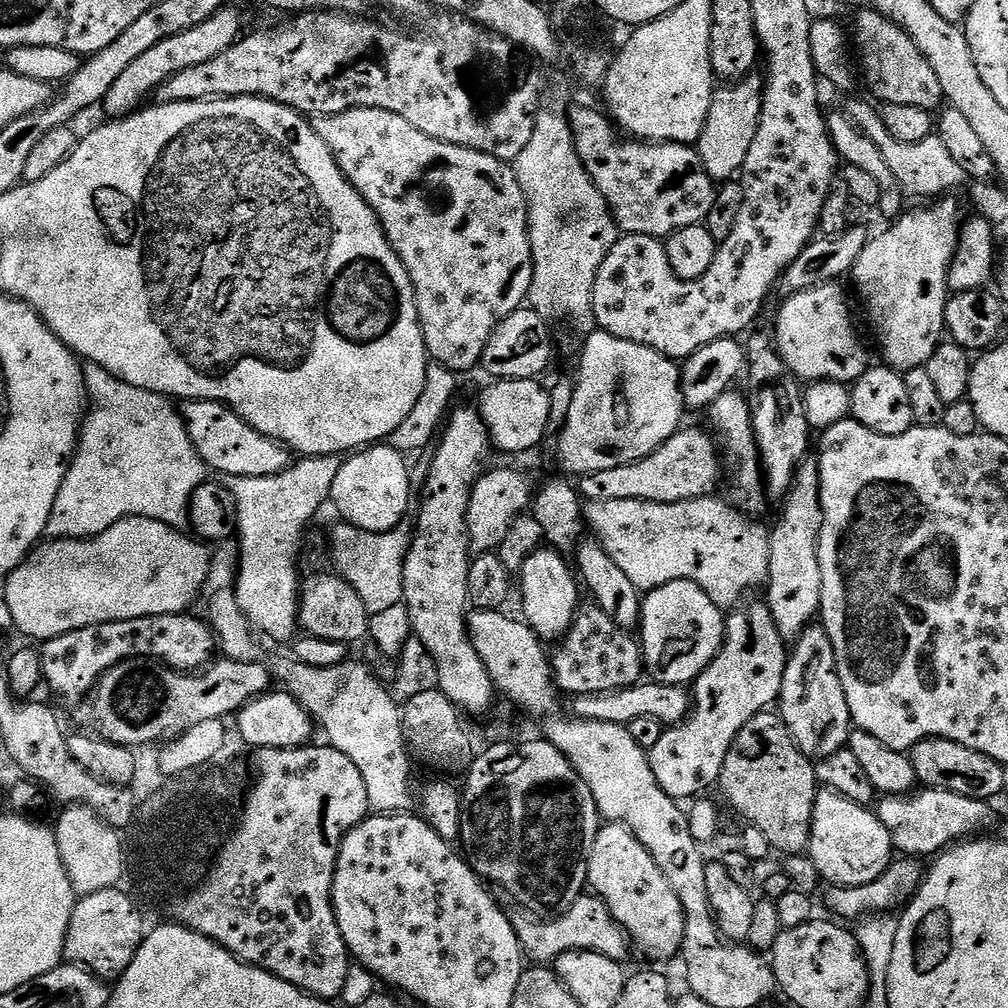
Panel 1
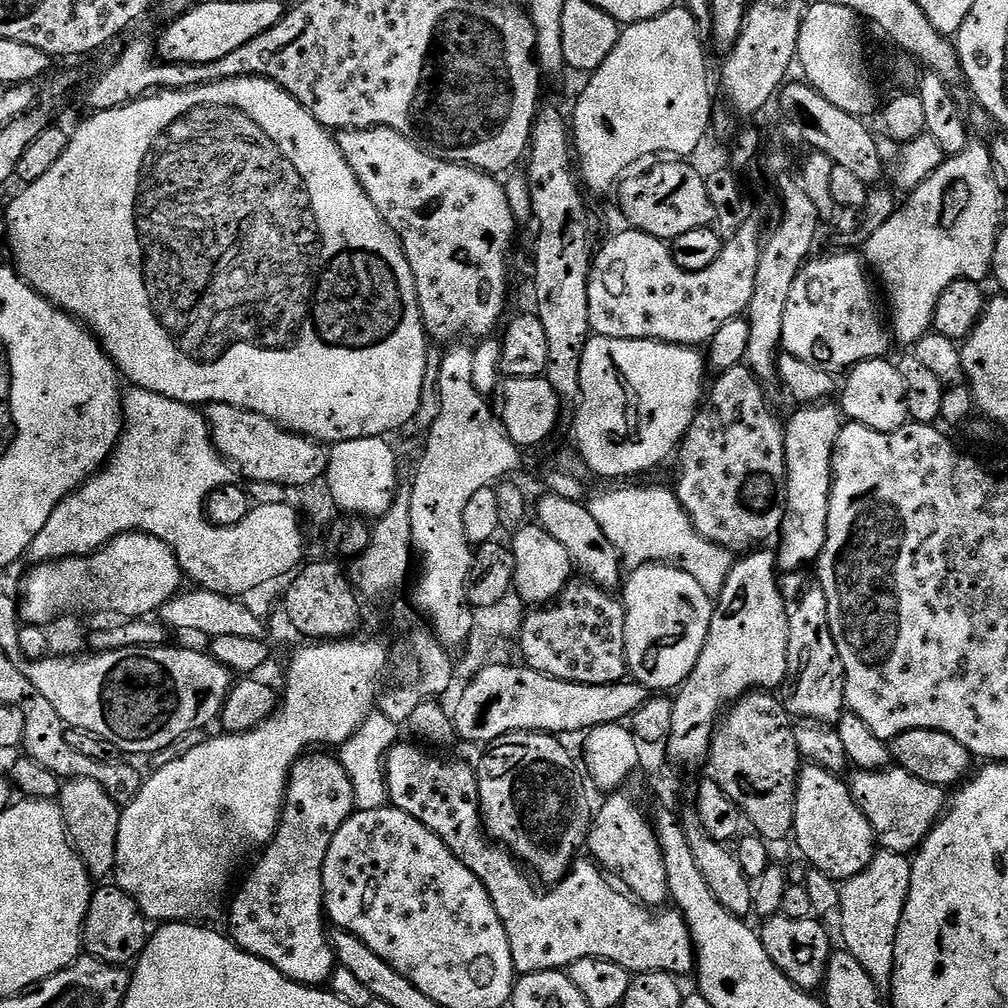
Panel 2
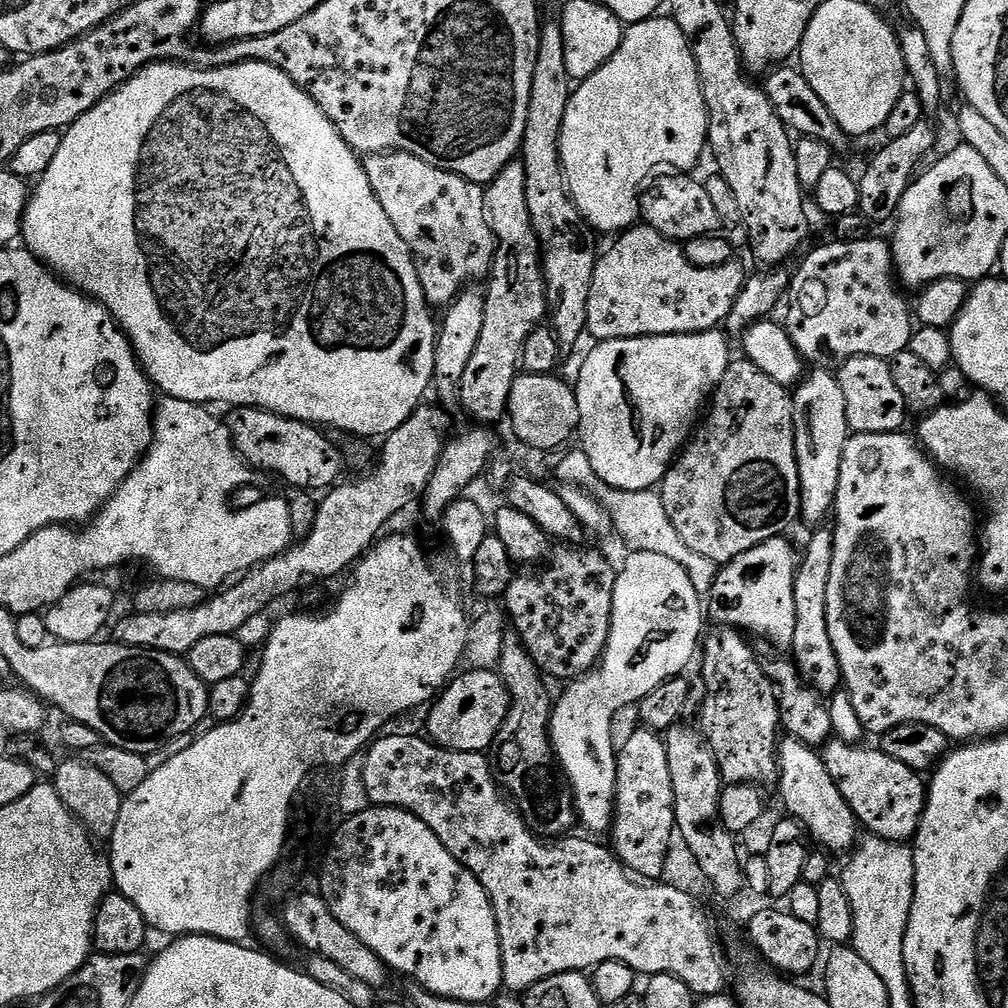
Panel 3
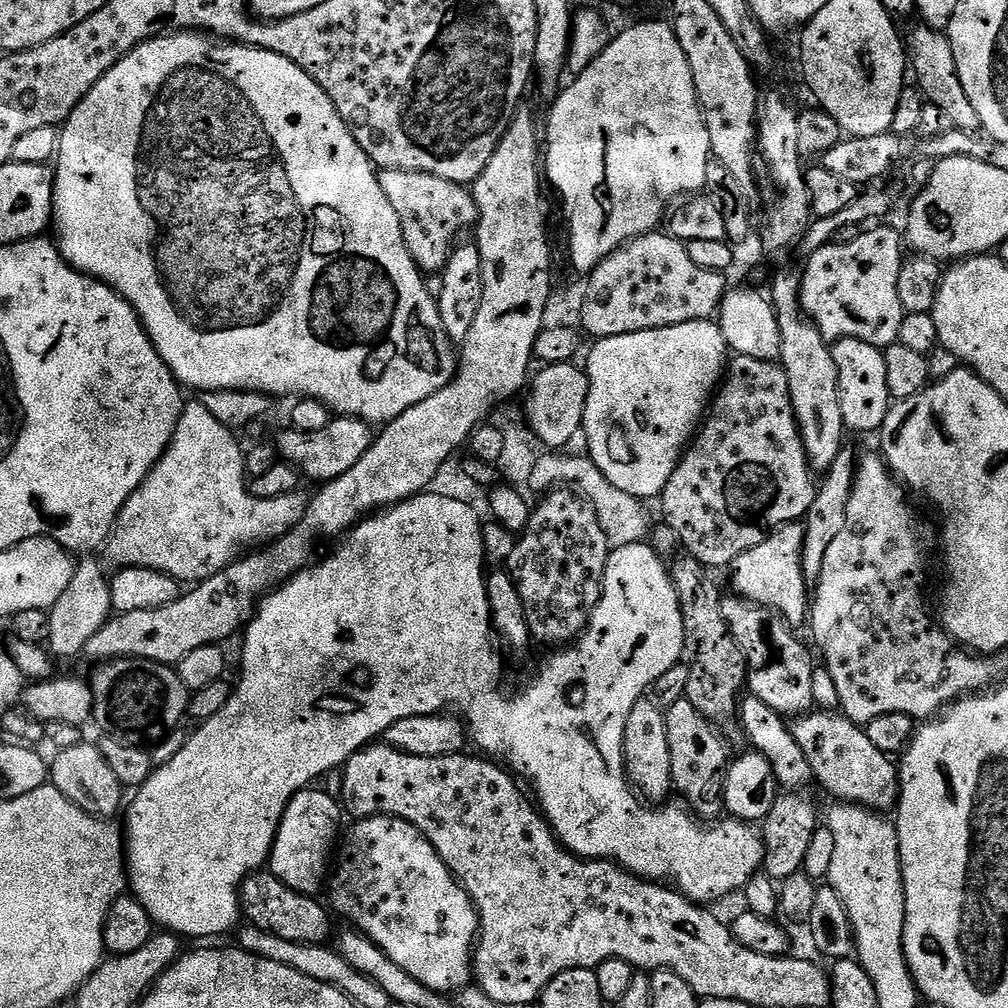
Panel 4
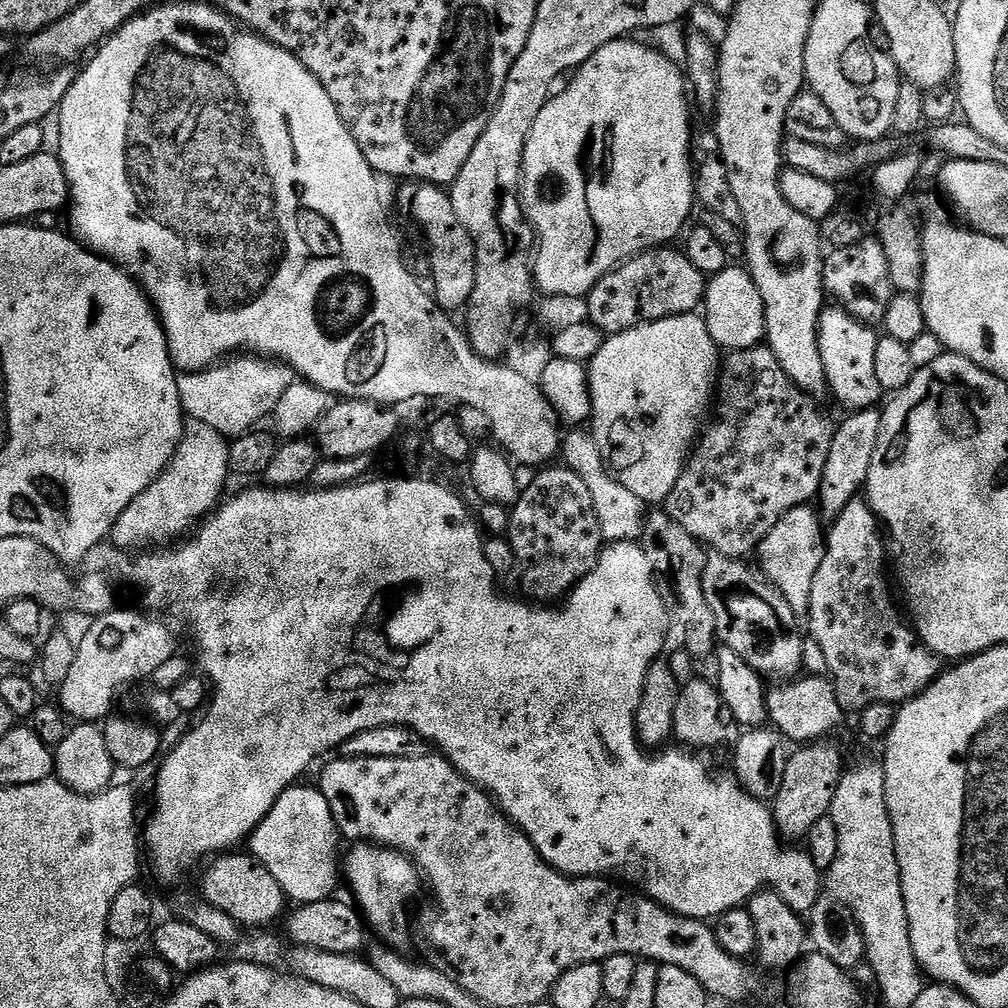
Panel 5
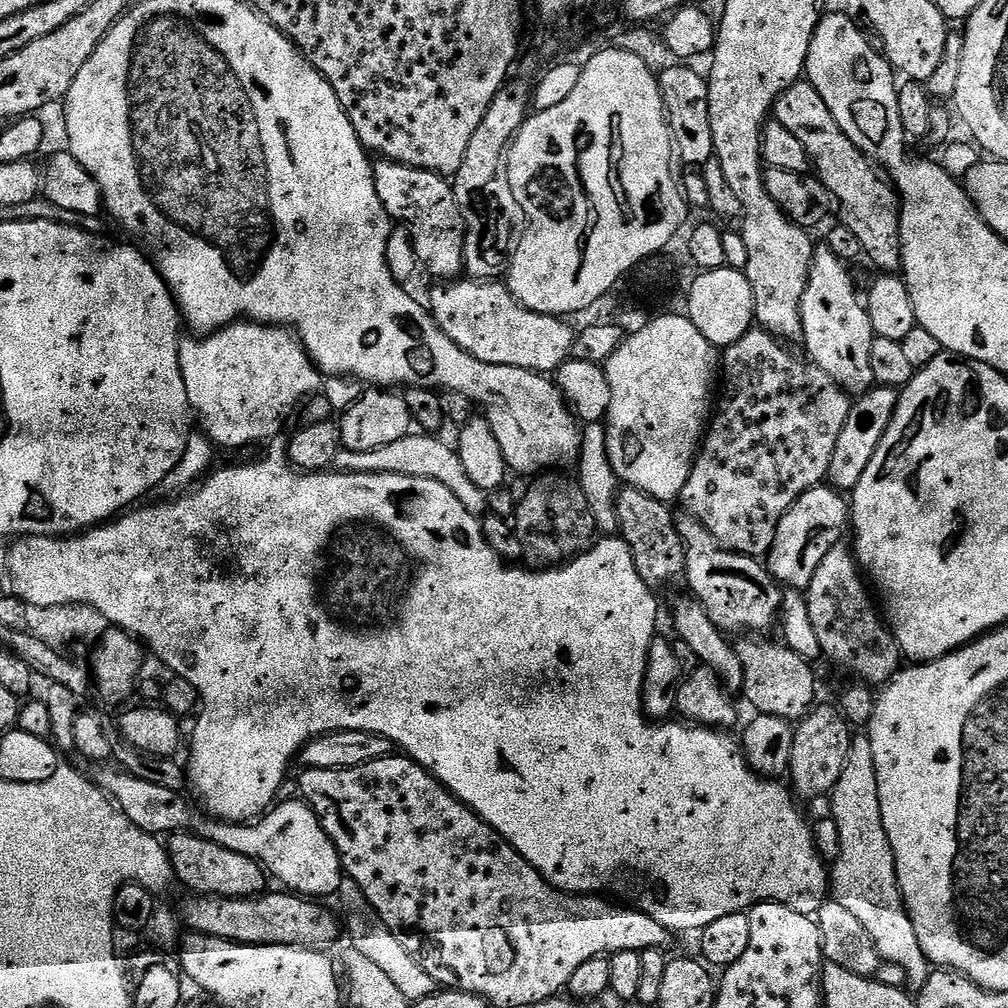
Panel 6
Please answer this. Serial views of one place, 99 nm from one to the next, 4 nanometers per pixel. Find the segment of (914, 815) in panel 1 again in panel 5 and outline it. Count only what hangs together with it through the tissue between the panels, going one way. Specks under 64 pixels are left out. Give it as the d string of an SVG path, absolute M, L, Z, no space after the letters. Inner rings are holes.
M801 675L787 682L777 683L766 692L768 720L785 741L803 746L823 741L846 717L845 709L836 700L836 690L831 679L823 676Z

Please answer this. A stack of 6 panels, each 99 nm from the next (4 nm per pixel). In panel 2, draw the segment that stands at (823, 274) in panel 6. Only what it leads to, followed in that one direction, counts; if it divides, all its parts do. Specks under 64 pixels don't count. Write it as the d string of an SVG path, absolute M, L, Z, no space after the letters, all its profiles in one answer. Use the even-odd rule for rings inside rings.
M888 358L867 360L857 364L855 368L847 373L846 379L848 381L845 384L843 381L842 391L838 396L838 404L842 409L843 415L851 423L861 424L870 430L878 430L879 432L893 432L909 423L908 407L906 406L906 382L902 382L902 374L899 367L893 361L891 364L890 361L891 359Z

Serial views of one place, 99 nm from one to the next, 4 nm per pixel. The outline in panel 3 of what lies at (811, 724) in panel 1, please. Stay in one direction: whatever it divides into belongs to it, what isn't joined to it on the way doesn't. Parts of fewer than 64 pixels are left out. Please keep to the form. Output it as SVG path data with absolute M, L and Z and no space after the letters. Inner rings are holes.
M820 526L808 540L804 556L799 557L794 577L794 638L790 645L790 659L800 671L800 678L817 694L831 694L841 687L840 663L834 654L834 642L830 642L830 630L826 622L826 586L830 586L830 562L834 538L833 529Z

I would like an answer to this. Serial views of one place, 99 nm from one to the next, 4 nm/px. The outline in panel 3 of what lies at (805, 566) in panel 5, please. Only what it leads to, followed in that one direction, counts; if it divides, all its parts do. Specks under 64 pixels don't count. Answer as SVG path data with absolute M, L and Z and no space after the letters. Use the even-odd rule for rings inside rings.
M783 535L738 554L717 571L716 581L707 601L706 612L716 619L717 625L735 628L741 633L753 632L765 636L776 644L791 645L794 638L794 577L798 563L797 553L792 553Z

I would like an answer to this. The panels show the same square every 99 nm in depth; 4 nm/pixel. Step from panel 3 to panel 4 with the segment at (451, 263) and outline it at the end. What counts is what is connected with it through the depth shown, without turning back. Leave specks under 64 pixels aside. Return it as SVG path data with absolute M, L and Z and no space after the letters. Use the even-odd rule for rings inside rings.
M394 170L379 173L382 194L390 198L390 206L398 214L402 234L410 254L421 273L439 273L448 261L448 254L457 243L459 232L473 227L478 219L476 203L471 191L463 184L455 184L446 178L438 178L425 172Z

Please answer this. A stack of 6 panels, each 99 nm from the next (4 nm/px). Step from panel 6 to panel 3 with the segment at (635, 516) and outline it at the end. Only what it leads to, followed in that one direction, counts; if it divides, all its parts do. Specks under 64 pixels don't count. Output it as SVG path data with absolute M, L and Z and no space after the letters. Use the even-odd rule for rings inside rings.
M723 626L713 629L702 640L705 700L700 708L698 727L718 762L720 778L725 785L765 786L778 776L776 732L781 731L781 726L776 689L772 687L765 665L760 665L755 650L737 629Z

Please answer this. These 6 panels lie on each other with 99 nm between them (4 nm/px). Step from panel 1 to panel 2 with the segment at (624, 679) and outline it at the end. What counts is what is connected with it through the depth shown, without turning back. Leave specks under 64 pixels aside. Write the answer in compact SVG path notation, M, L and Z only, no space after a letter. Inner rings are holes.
M573 578L554 602L533 607L524 617L518 640L527 667L562 682L606 686L629 675L624 601L591 580Z

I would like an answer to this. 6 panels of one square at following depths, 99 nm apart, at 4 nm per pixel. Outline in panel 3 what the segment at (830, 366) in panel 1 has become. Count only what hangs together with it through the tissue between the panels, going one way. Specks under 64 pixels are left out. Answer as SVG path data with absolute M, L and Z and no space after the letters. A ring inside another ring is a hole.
M873 236L858 241L832 240L829 243L814 249L801 262L800 269L792 272L792 282L786 293L786 331L800 355L814 366L836 366L852 356L873 356L879 360L891 361L898 353L908 351L914 331L914 316L909 301L907 304L900 297L901 289L894 279L889 243Z

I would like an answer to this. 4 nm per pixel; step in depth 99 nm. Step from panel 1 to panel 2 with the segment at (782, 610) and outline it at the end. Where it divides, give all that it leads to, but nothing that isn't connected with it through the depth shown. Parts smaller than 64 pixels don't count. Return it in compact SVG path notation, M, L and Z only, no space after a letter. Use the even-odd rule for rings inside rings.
M835 403L809 404L797 407L795 410L797 412L784 424L784 461L786 462L788 493L786 494L786 514L778 533L780 548L775 549L780 593L788 602L800 599L806 587L806 581L800 572L806 571L811 564L813 567L819 561L822 550L826 546L826 530L830 518L830 494L832 493L832 455L842 427L842 412Z

